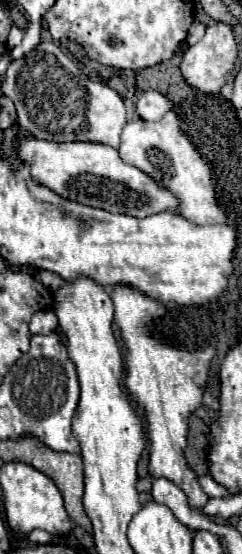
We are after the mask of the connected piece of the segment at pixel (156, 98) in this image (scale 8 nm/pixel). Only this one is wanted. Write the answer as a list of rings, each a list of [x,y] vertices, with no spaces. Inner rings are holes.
[[[144,91],[136,103],[136,111],[146,121],[160,121],[166,111],[172,109],[172,101],[158,91]]]

